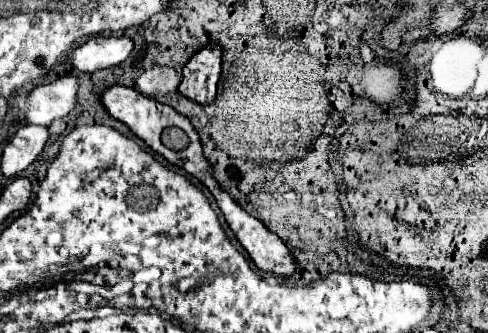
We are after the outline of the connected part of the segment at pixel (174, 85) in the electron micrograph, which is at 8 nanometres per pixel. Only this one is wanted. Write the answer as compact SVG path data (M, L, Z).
M152 67L140 75L136 81L138 89L144 95L164 95L164 93L174 93L180 85L182 73L172 67Z

